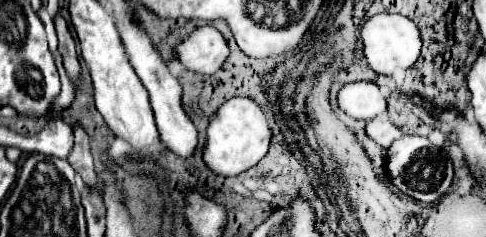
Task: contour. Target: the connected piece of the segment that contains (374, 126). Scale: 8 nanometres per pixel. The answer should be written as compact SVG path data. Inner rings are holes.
M370 120L366 124L366 132L372 140L376 140L382 148L388 148L392 146L394 140L398 140L402 136L402 130L398 126L394 126L392 122L386 122L386 120Z

